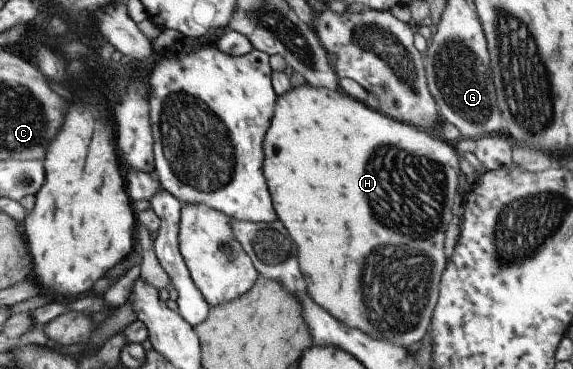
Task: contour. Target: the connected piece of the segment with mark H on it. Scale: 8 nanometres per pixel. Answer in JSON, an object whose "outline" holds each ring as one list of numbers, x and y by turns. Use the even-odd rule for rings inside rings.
{"outline":[[305,82,275,99,261,145,261,171,267,179,273,209,297,245,299,271,307,281,309,297,341,324,401,347,420,341,428,332,439,275,446,264,443,237,453,215,451,205,460,172,461,154,453,146,368,108,339,90,311,87],[399,227,407,227,409,233,399,231],[391,253,397,253,397,265]]}

